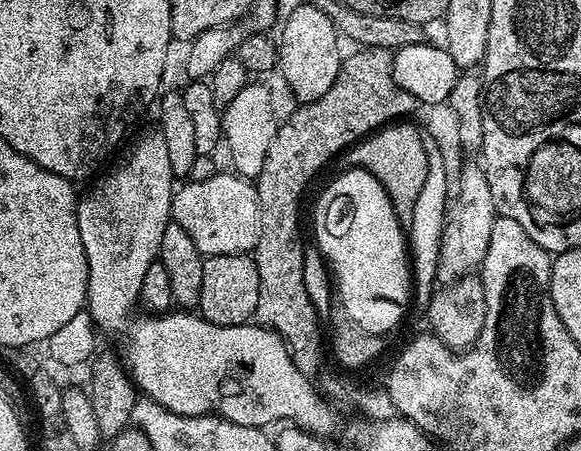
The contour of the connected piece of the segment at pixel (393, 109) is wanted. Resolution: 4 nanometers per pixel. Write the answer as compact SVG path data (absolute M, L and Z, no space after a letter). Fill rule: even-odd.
M366 47L356 48L355 53L346 54L343 57L343 66L339 69L337 79L333 79L333 87L329 87L329 91L325 91L325 95L321 95L321 99L316 101L308 101L294 108L292 113L282 118L281 124L276 128L273 135L273 143L269 143L269 151L265 151L265 163L261 167L259 176L254 182L255 194L259 200L261 207L261 235L259 241L253 250L255 258L255 266L257 267L257 275L259 276L259 294L257 295L257 307L255 308L254 320L258 324L263 325L267 329L271 329L274 333L279 334L279 338L283 340L287 350L291 352L293 363L297 363L297 367L302 373L315 375L321 368L319 362L319 313L315 310L315 301L311 298L311 293L307 290L307 261L303 258L303 237L299 234L299 196L303 193L303 188L330 163L331 160L338 158L344 149L348 149L356 141L362 141L364 137L371 136L376 129L381 129L385 125L390 125L400 119L410 118L411 112L417 108L417 102L413 95L409 95L409 91L401 91L401 87L395 85L393 79L393 53L390 49L369 49Z

